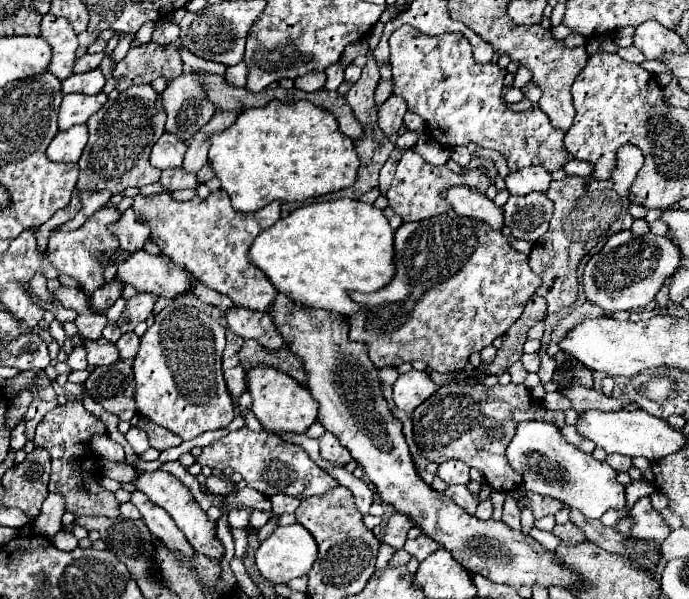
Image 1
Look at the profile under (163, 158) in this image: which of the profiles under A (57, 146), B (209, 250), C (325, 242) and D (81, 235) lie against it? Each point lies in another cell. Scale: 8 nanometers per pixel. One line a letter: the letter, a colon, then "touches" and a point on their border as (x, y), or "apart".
A: apart
B: apart
C: apart
D: apart

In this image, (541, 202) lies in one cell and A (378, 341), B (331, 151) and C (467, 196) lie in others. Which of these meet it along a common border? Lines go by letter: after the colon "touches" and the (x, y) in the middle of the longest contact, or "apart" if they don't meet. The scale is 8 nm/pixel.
A: touches (508, 233)
B: apart
C: touches (503, 218)

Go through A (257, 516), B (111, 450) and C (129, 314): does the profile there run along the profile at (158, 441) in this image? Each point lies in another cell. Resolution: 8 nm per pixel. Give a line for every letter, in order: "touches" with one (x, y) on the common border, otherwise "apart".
A: apart
B: apart
C: apart

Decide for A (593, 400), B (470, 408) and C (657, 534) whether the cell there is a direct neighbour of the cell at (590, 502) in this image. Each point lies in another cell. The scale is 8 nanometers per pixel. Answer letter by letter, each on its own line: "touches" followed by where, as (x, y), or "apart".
A: apart
B: touches (513, 438)
C: touches (632, 525)

